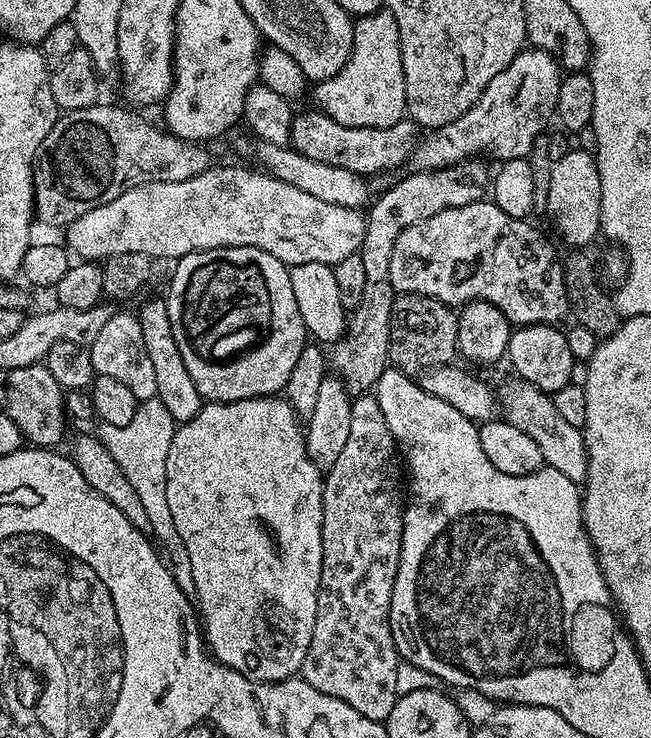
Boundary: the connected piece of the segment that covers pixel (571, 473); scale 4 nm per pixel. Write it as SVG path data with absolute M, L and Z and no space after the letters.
M521 380L513 381L500 390L504 418L522 431L522 434L527 434L534 438L534 442L538 442L538 450L542 450L542 458L547 467L562 470L562 474L566 474L566 478L570 478L577 486L583 485L588 476L588 455L583 431L563 419L555 409L549 393Z

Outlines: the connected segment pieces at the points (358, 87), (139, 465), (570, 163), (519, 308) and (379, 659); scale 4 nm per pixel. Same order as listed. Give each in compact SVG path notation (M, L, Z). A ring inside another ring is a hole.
M381 6L359 17L352 26L352 50L346 66L313 88L316 88L312 92L312 100L316 103L313 105L342 126L381 128L405 119L408 111L406 82L402 74L400 31L394 14Z
M158 398L141 401L135 410L133 419L126 426L110 426L103 424L97 431L97 439L105 446L106 450L118 466L122 468L124 476L130 481L130 485L136 491L152 525L151 537L159 546L157 552L160 561L170 570L171 577L177 582L179 590L190 601L197 598L197 587L194 586L193 570L189 551L185 543L175 529L174 520L171 517L170 508L167 505L166 495L166 457L170 450L170 442L173 441L173 434L177 425L173 416L166 406Z
M567 149L560 160L553 163L550 187L544 207L557 232L570 248L586 248L601 231L601 179L597 162L587 149Z
M485 198L466 206L442 210L438 214L434 214L434 218L426 218L414 226L406 226L406 230L402 230L402 234L398 234L398 242L394 242L394 254L390 254L390 282L393 293L429 296L449 306L463 306L471 304L473 300L485 300L498 306L498 310L502 310L502 314L506 314L506 318L513 326L526 324L559 325L560 319L566 314L569 315L570 312L566 298L566 286L564 285L564 265L561 257L559 255L556 257L555 246L534 225L528 223L532 222L527 219L510 218L510 214L502 214L502 210L498 210L498 206L492 203L491 199Z
M360 394L352 401L352 409L350 410L350 434L347 436L346 446L342 449L342 454L338 456L338 460L334 462L332 468L327 469L324 476L324 505L322 506L322 578L320 579L320 589L318 590L318 610L314 618L314 634L310 638L310 650L306 650L306 658L302 662L299 675L310 686L314 686L314 690L322 690L322 694L330 694L330 698L338 698L342 702L346 702L346 706L350 706L354 710L358 710L358 714L362 714L371 720L381 722L387 721L390 710L394 710L394 702L396 701L396 687L398 686L398 666L402 662L398 650L394 646L394 634L390 634L390 598L394 594L394 578L398 574L398 558L402 550L402 530L404 529L404 510L406 507L406 496L400 493L400 472L402 476L402 464L398 459L398 445L390 434L390 426L386 426L386 414L384 413L383 403L379 399L376 400L372 394Z

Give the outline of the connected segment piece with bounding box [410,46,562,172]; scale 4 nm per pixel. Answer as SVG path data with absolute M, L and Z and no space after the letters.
M525 47L516 55L514 62L510 62L510 66L502 70L502 74L490 78L490 86L482 90L478 102L474 102L474 106L470 106L470 110L466 110L462 118L441 128L425 131L417 139L416 149L410 157L411 171L425 172L431 168L448 168L452 164L462 164L466 160L483 157L485 155L483 152L497 156L497 161L500 162L531 157L533 144L541 139L540 131L547 126L548 119L550 121L553 119L561 79L560 63L550 53L541 48Z

